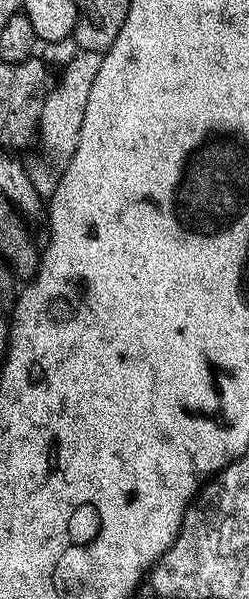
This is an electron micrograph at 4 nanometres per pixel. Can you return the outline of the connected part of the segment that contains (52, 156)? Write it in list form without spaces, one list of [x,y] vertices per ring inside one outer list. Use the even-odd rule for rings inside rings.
[[[81,52],[76,55],[68,65],[64,67],[61,81],[48,89],[45,104],[42,106],[42,116],[39,127],[39,142],[41,140],[41,152],[49,159],[53,168],[60,169],[75,154],[75,146],[79,146],[79,130],[83,130],[83,112],[87,110],[87,94],[91,94],[91,82],[95,82],[95,74],[99,74],[102,53]]]

